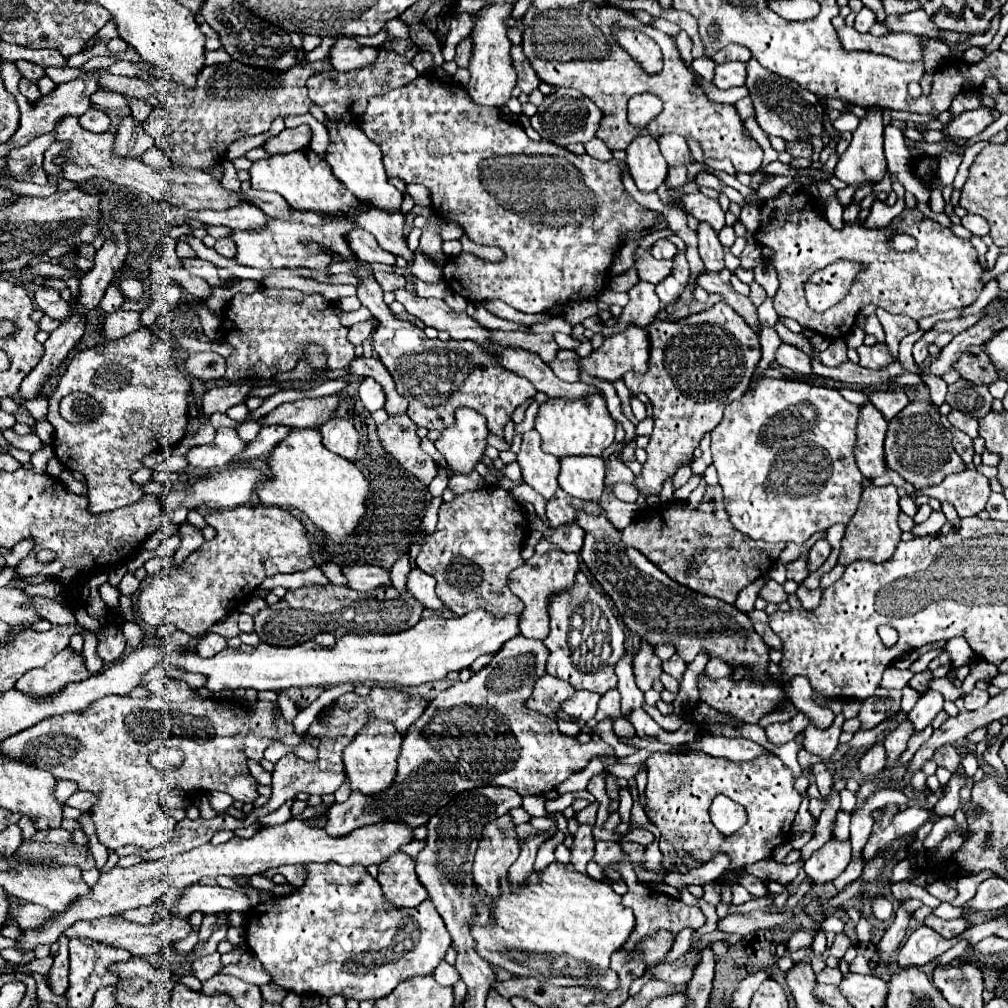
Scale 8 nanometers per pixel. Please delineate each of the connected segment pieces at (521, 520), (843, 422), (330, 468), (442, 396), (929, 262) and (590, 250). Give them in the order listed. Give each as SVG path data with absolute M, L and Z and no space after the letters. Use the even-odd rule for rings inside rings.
M481 487L477 491L467 491L455 497L451 503L441 503L437 531L429 535L423 543L421 553L417 555L417 567L437 581L437 595L455 615L465 615L467 611L487 607L495 615L515 613L521 615L523 601L509 589L509 573L523 565L521 547L529 531L529 519L523 513L523 507L511 497L509 491L501 487Z
M771 377L753 379L747 393L741 399L731 401L725 407L721 423L711 431L713 465L717 469L719 485L723 487L725 507L727 507L727 513L731 515L731 523L735 525L735 529L743 531L751 539L763 539L763 541L769 541L769 543L779 543L779 541L803 543L813 533L829 529L835 523L845 523L847 525L851 521L851 517L855 515L855 511L857 511L857 505L859 505L859 499L861 499L861 481L863 481L863 475L861 475L861 471L855 463L855 445L857 445L855 429L857 429L857 421L859 421L859 407L845 401L841 397L839 389L835 389L835 387L813 385L809 381L795 381L795 379L771 379Z
M291 429L291 437L273 449L267 467L271 471L271 483L265 483L257 491L263 505L303 511L333 543L345 545L353 537L367 511L369 479L353 461L331 453L321 443L317 429Z
M367 267L353 269L359 279L357 297L379 321L373 333L373 349L381 363L391 373L397 391L409 401L407 415L427 429L443 431L455 423L455 411L459 407L473 407L487 419L487 429L493 435L503 437L505 425L511 421L513 411L527 399L537 395L537 389L525 377L507 371L493 353L473 341L441 341L427 339L423 329L391 315L383 301L383 289L375 281L373 271Z
M799 191L793 197L789 193L779 193L761 205L763 215L757 231L757 241L775 251L771 265L775 267L781 283L773 299L777 315L791 317L815 333L821 333L829 339L845 337L853 329L857 313L869 303L889 313L909 315L911 319L919 321L935 315L937 311L961 309L975 303L985 287L983 267L977 261L975 247L969 241L955 237L949 227L925 217L919 209L905 209L893 219L891 227L885 229L865 229L855 223L845 225L841 231L835 231L825 217L817 215L815 209L817 205L813 197L805 191ZM895 233L913 235L917 239L917 249L911 253L891 251L887 247L887 239ZM839 257L863 261L867 269L859 275L859 279L855 279L849 295L841 303L825 313L815 313L805 301L805 283L815 271L827 267Z
M419 75L415 81L411 81L407 87L395 89L387 95L381 95L377 99L371 99L367 111L363 113L361 119L361 129L365 131L365 135L379 145L381 153L383 153L383 165L389 177L401 177L405 183L421 183L431 191L431 201L433 201L433 211L445 219L445 221L455 221L463 227L465 235L477 243L477 245L493 245L505 251L505 259L501 263L485 263L473 255L457 255L453 259L447 261L443 275L445 281L449 283L449 287L453 287L455 293L459 293L461 297L469 299L469 301L487 301L487 299L499 299L511 307L515 307L517 311L523 313L543 313L555 307L563 307L567 303L575 303L581 299L595 299L601 295L603 287L605 287L605 279L609 275L609 267L613 263L613 257L617 255L617 251L621 249L625 235L631 231L645 231L651 229L655 225L655 221L661 217L661 213L651 211L643 205L639 205L623 187L623 173L627 173L627 163L619 161L619 159L611 159L607 163L593 159L591 155L575 155L571 151L567 151L567 147L555 145L551 141L533 141L527 137L527 133L523 131L523 127L515 121L507 121L499 115L499 111L495 107L481 107L477 105L463 87L453 85L451 81L443 81L435 75Z

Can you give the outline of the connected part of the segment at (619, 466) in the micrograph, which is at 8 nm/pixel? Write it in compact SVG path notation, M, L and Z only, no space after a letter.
M611 453L607 459L605 459L605 483L607 483L607 491L609 495L613 495L613 487L615 483L631 483L635 481L635 475L631 473L631 469L627 465L623 465L621 461L617 461L617 457Z

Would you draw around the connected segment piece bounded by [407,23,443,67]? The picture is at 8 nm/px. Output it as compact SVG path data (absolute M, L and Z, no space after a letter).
M423 23L407 25L407 29L409 29L409 39L421 50L429 51L433 55L434 65L441 67L441 63L443 63L441 47L437 45L433 31L429 30Z

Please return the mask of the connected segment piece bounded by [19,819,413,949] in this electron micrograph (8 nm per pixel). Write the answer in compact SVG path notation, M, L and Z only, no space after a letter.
M289 819L283 825L275 827L263 827L257 831L251 839L239 839L233 837L231 841L223 845L211 845L205 843L201 847L195 847L183 855L163 857L157 861L141 861L133 867L121 869L113 867L109 873L101 873L99 883L91 887L91 895L87 899L79 899L79 903L73 903L65 913L59 913L53 923L47 923L43 931L27 931L21 935L21 949L35 949L39 943L55 943L57 937L75 921L79 919L99 919L115 913L123 913L127 909L135 909L141 905L149 905L155 899L159 899L163 893L169 891L169 887L189 887L197 883L201 877L237 877L237 875L257 875L265 873L267 869L279 867L279 865L297 865L297 863L327 863L335 861L339 865L381 865L389 859L389 855L395 855L401 851L403 845L413 841L413 827L409 827L403 821L383 821L367 827L359 827L359 831L351 831L347 837L329 837L323 829L309 827L305 821Z

